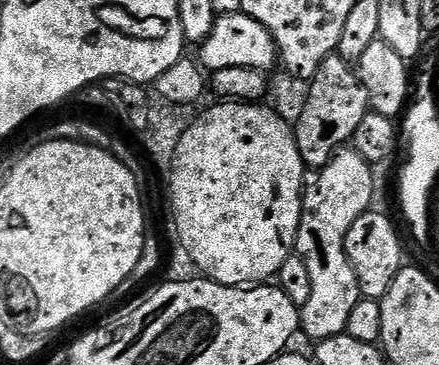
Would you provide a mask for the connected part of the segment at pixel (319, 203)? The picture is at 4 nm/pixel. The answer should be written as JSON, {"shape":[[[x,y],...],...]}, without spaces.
{"shape":[[[341,150],[325,168],[317,168],[307,177],[304,186],[304,212],[300,216],[294,252],[302,258],[302,262],[306,262],[306,270],[310,273],[310,302],[300,308],[300,326],[303,335],[308,335],[312,342],[345,335],[350,314],[362,298],[354,266],[350,266],[350,258],[346,254],[346,234],[350,234],[350,226],[354,226],[354,222],[358,222],[358,218],[362,218],[362,214],[373,207],[372,195],[376,192],[376,184],[372,181],[372,172],[373,165],[367,164],[357,152]]]}

